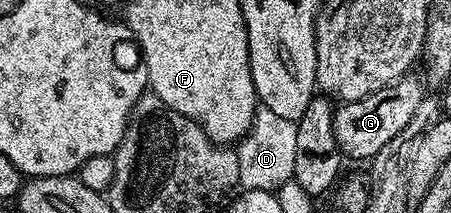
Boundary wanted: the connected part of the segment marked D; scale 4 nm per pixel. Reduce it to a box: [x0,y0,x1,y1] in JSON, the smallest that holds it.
[237,105,297,192]

